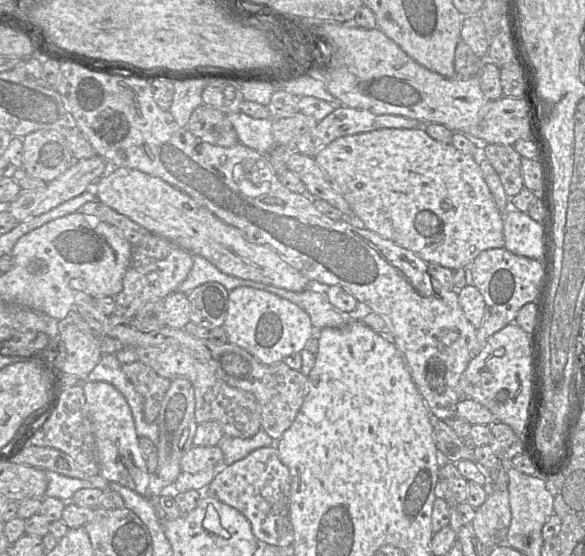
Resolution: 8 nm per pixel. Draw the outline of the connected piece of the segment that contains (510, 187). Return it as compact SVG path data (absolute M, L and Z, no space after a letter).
M481 144L485 157L498 174L506 195L512 198L524 187L521 172L521 155L513 145Z

